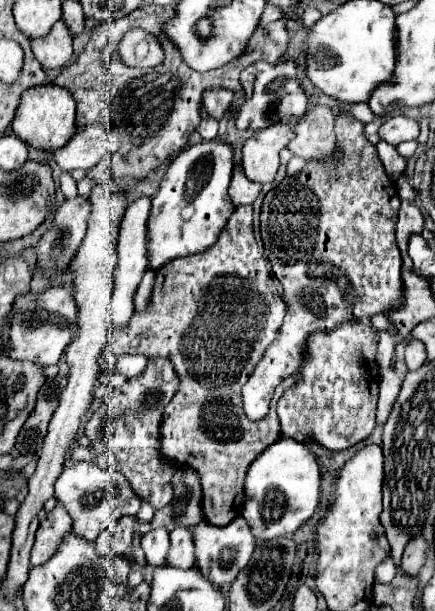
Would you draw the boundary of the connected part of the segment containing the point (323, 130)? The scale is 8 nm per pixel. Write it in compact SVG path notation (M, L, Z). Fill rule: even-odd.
M312 106L304 118L296 124L296 138L288 144L288 150L306 162L334 156L334 112L326 106Z

